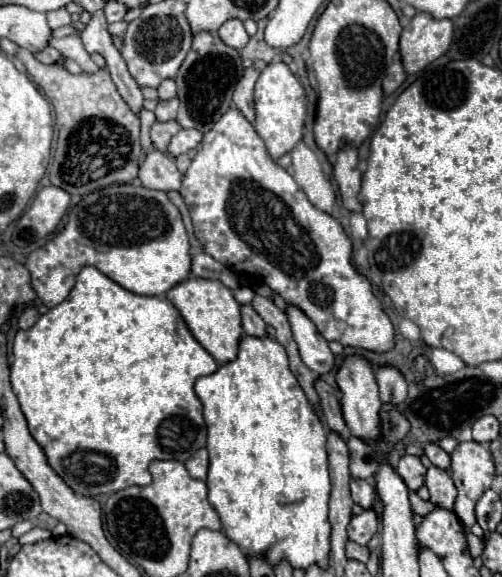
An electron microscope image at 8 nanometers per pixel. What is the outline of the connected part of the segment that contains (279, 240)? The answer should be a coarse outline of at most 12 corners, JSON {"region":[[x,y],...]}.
{"region":[[235,106],[181,196],[203,250],[257,274],[325,340],[393,324]]}

